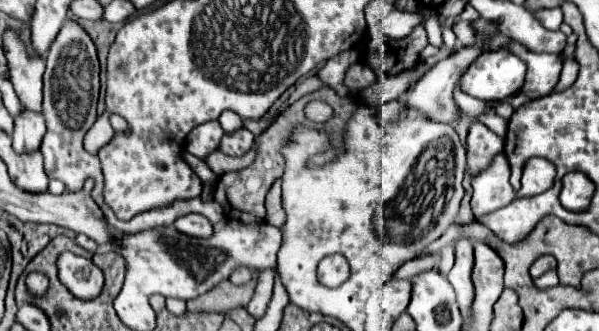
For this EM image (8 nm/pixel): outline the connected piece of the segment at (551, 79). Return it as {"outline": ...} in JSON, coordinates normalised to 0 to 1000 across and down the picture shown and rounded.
{"outline":[[[831,106],[828,118],[818,124],[818,142],[811,148],[828,148],[848,136],[855,160],[871,172],[881,196],[878,221],[878,251],[871,263],[871,281],[878,293],[905,293],[922,281],[935,239],[938,215],[938,184],[932,166],[915,166],[915,160],[888,160],[878,142],[868,142],[861,124],[851,124],[845,106]]]}

